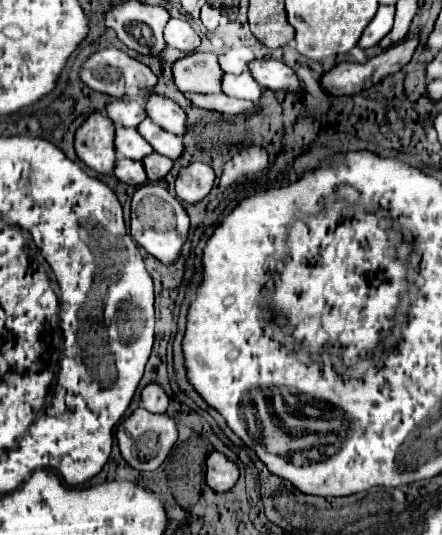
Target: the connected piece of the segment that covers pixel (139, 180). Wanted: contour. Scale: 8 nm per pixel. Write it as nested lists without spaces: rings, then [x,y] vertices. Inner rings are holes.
[[[119,158],[113,174],[121,182],[127,182],[127,184],[133,184],[133,186],[141,186],[147,180],[143,164],[139,160],[129,160],[129,158]]]

